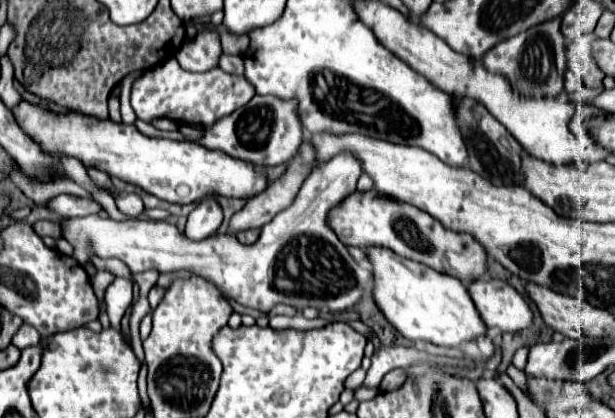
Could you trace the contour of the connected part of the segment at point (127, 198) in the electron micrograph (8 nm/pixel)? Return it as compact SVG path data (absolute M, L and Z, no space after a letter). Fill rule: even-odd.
M128 193L128 195L122 195L120 199L116 199L116 205L122 213L130 215L130 217L138 217L142 213L142 199L138 193Z

